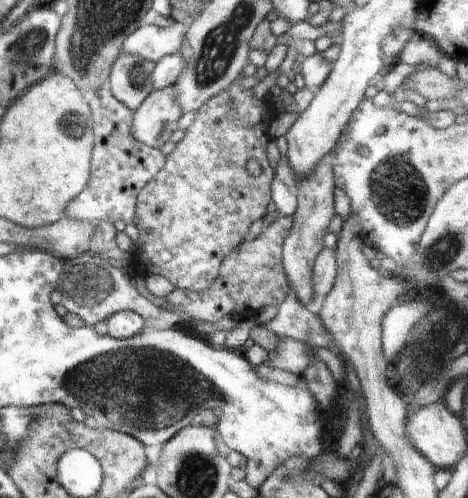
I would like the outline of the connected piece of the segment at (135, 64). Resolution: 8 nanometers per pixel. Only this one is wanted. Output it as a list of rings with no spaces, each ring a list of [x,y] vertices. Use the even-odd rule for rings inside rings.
[[[119,54],[108,74],[109,88],[114,98],[135,111],[152,92],[154,67],[155,63],[140,56]]]

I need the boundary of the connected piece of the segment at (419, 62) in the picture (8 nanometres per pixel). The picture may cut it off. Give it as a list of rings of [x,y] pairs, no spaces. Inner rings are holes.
[[[415,31],[414,38],[402,47],[395,61],[410,64],[416,68],[437,68],[442,56],[443,52],[436,46],[436,42],[430,36],[424,36],[424,34],[418,34],[418,31]]]

